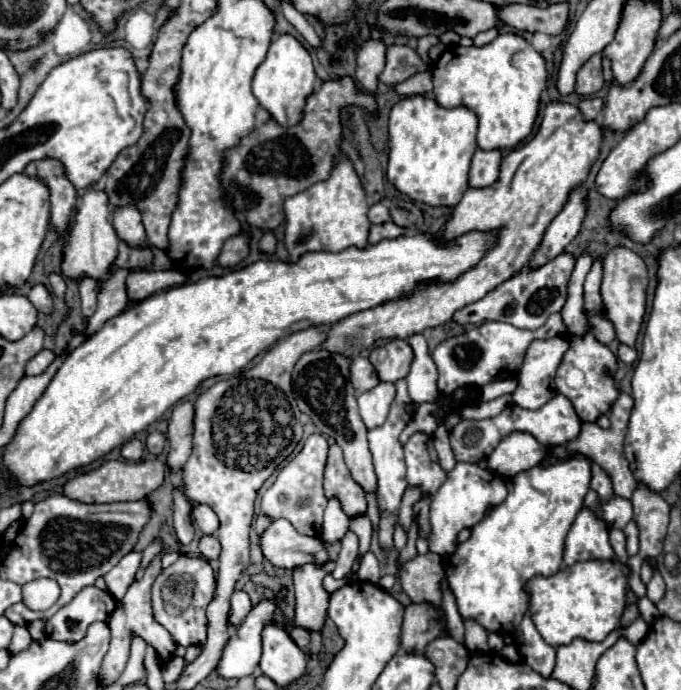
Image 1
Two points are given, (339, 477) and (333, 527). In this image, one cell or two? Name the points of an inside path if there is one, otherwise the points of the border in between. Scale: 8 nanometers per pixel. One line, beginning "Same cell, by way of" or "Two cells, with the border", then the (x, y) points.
Two cells, with the border (327, 499), (331, 499), (331, 497), (337, 497), (337, 499), (341, 501), (342, 510), (344, 510), (344, 512), (351, 518)

